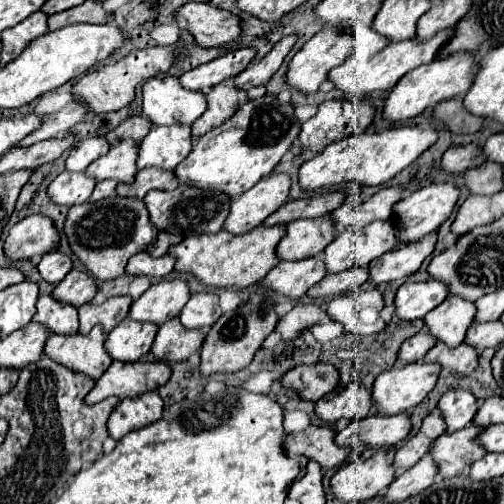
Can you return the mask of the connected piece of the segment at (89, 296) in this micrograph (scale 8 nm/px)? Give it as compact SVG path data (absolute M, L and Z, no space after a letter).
M72 269L66 275L66 279L62 279L62 283L56 285L52 295L62 303L70 303L74 307L80 307L80 305L92 301L96 291L98 291L96 281L88 273Z

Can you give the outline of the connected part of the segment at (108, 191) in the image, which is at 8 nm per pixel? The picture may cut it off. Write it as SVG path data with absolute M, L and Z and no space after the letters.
M104 179L104 181L98 181L98 183L96 183L96 189L94 189L92 197L90 197L90 201L100 201L100 199L104 199L104 197L114 195L114 193L116 193L116 185L118 185L116 179Z

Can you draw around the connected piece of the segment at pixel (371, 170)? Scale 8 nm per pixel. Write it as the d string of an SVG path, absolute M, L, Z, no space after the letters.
M432 123L406 125L398 129L384 129L378 133L354 133L338 143L330 143L322 153L314 159L306 161L300 167L300 185L306 191L332 187L344 181L360 181L364 185L382 185L392 179L396 173L406 169L414 159L418 159L430 145L438 139L438 131Z

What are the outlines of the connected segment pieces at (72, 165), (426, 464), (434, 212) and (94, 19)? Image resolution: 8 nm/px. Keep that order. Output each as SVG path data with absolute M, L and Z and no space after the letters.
M86 137L80 139L78 145L72 147L72 153L66 159L66 169L68 171L84 171L92 161L102 157L104 153L110 151L110 143L106 137Z
M430 453L424 455L414 467L402 471L392 485L386 491L386 501L404 501L412 495L418 495L426 487L434 483L434 477L438 473L438 467L434 459L430 459Z
M432 183L400 199L394 205L400 241L418 241L438 229L450 217L458 197L460 187L454 183Z
M84 1L78 7L50 15L48 17L48 33L56 31L60 27L66 27L66 25L74 25L74 23L98 23L100 25L100 23L108 23L108 19L110 19L110 13L106 13L102 9L102 3Z

